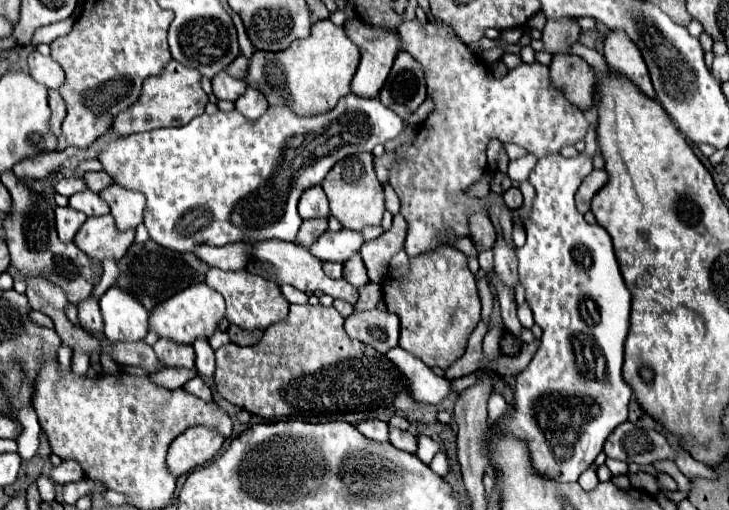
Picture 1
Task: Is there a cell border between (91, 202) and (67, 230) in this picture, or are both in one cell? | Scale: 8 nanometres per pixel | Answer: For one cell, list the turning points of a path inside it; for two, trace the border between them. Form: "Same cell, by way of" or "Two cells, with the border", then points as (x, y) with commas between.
Two cells, with the border (69, 206), (71, 206), (73, 209), (76, 209), (77, 211), (80, 211), (81, 213), (84, 213), (85, 215), (88, 215), (88, 217)

